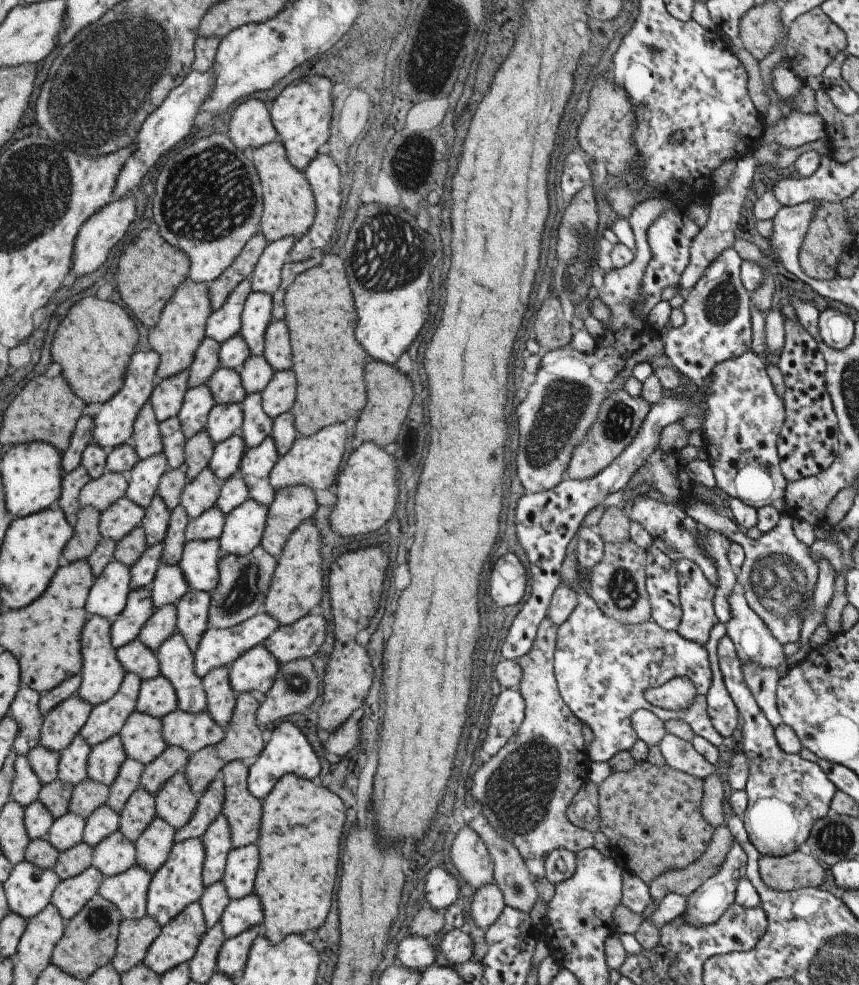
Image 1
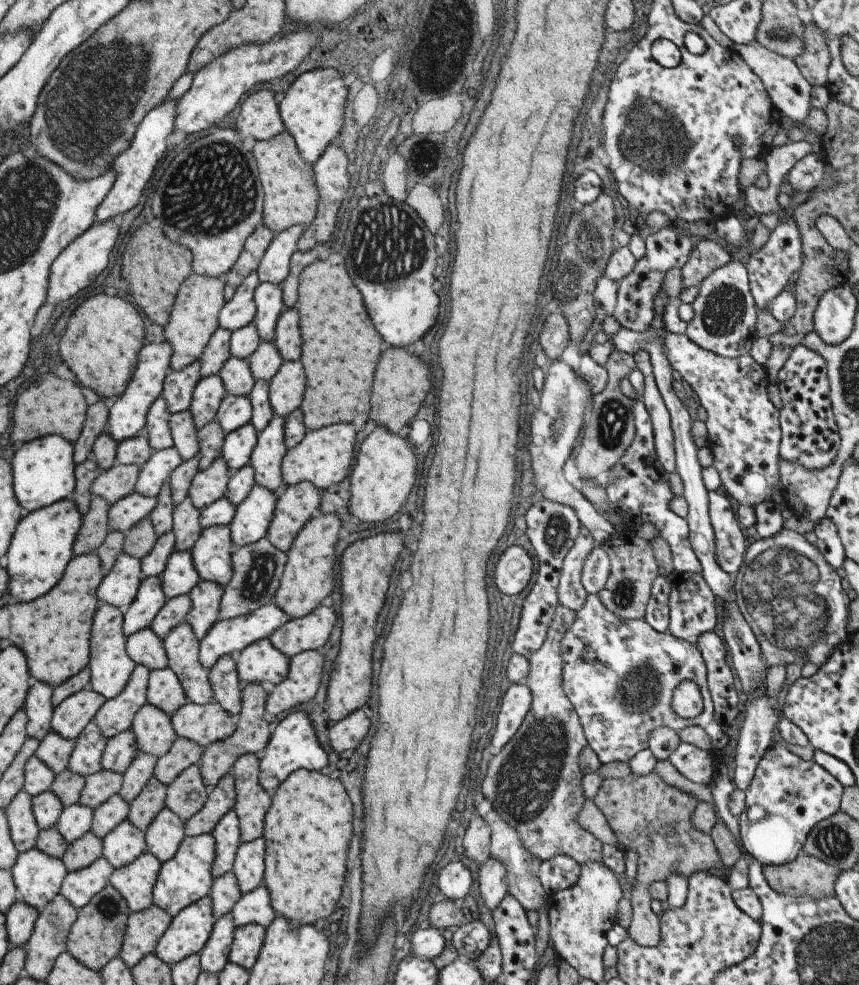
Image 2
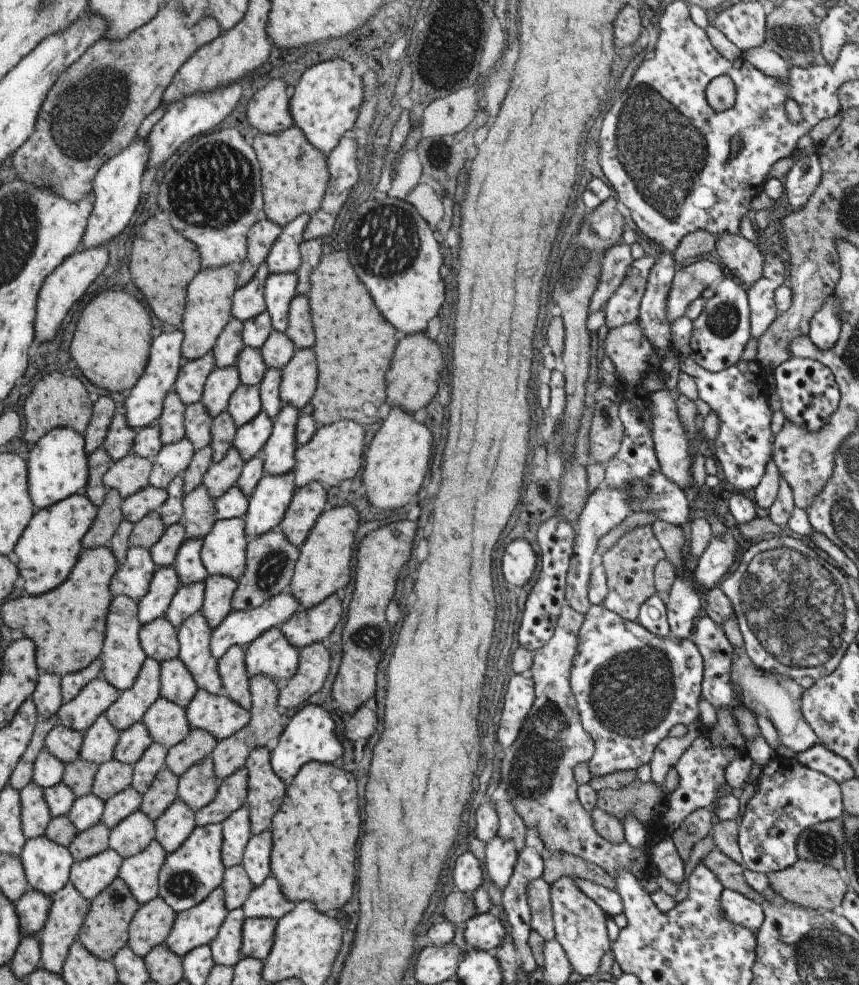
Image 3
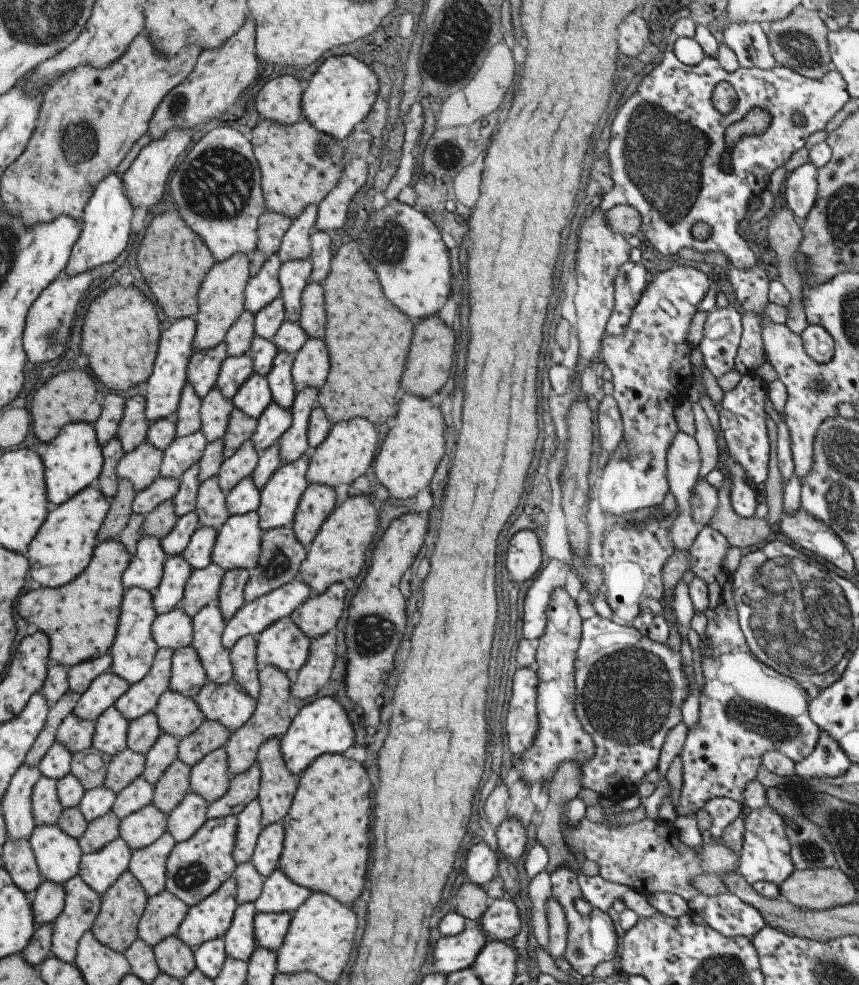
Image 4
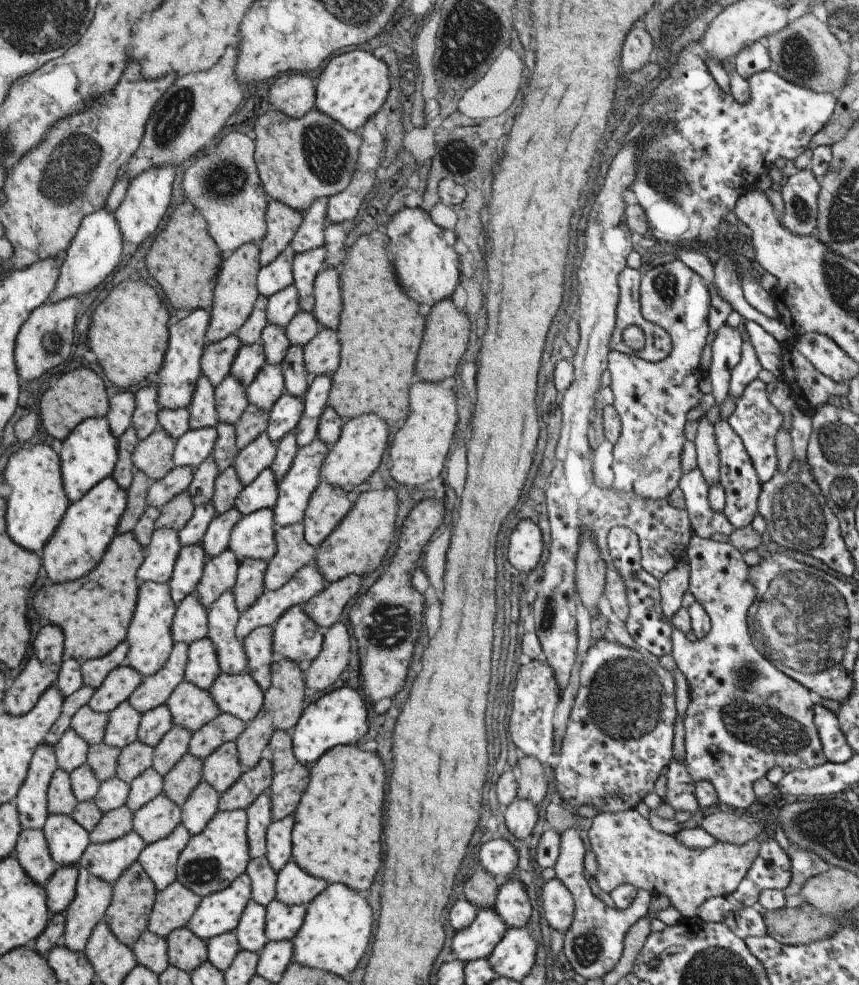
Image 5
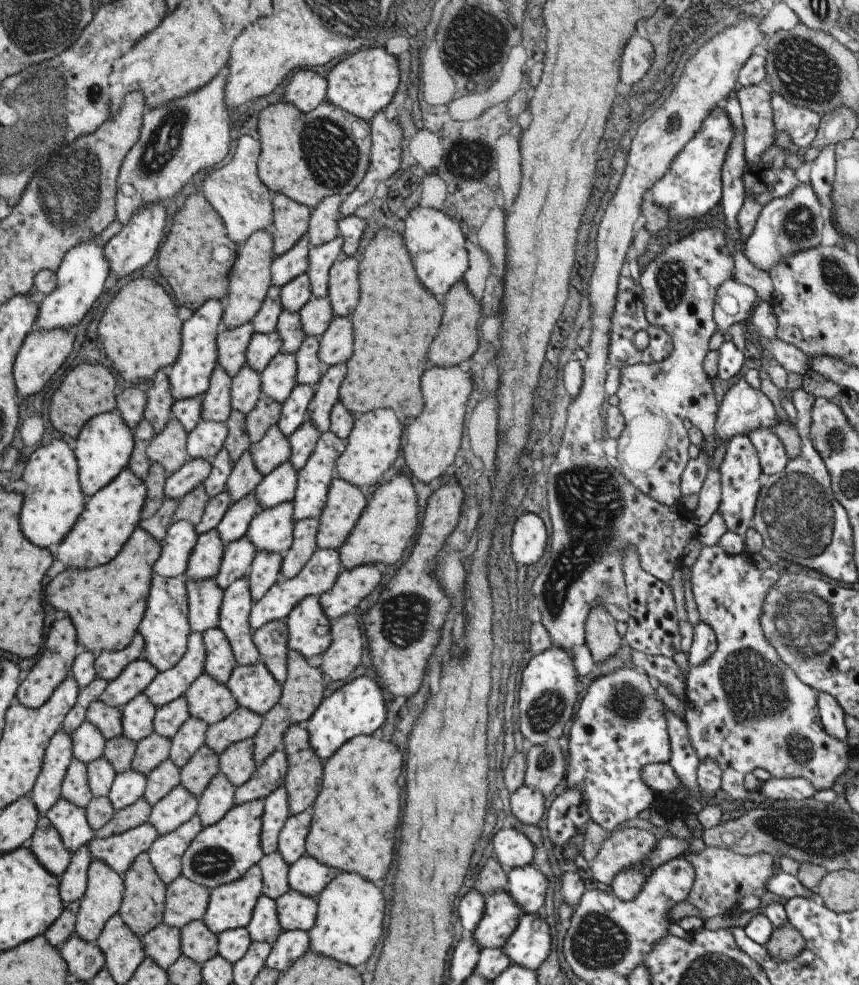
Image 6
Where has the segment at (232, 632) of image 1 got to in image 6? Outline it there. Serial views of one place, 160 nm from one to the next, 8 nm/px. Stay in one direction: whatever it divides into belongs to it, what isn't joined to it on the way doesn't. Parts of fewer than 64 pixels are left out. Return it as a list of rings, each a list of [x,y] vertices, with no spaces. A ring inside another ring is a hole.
[[[315,549],[303,568],[290,579],[279,578],[271,588],[259,599],[252,603],[248,614],[248,625],[251,630],[263,626],[272,620],[285,620],[291,609],[306,596],[318,597],[322,592],[327,592],[328,588],[336,581],[337,575],[342,570],[342,564],[335,549]]]

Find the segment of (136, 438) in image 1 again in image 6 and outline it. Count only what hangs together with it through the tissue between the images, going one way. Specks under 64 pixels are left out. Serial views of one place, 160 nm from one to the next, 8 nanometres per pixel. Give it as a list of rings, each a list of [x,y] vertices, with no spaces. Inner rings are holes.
[[[221,367],[211,373],[207,390],[202,395],[200,420],[223,422],[232,411],[230,407],[230,377]]]

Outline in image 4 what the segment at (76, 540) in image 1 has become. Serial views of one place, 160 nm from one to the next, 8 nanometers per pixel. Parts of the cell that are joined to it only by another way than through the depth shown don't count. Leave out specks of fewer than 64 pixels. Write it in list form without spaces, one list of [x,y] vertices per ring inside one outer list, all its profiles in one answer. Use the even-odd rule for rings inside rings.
[[[118,480],[115,496],[109,499],[110,505],[103,522],[100,524],[96,542],[116,539],[119,536],[132,513],[131,505],[135,495],[136,490],[128,480]]]

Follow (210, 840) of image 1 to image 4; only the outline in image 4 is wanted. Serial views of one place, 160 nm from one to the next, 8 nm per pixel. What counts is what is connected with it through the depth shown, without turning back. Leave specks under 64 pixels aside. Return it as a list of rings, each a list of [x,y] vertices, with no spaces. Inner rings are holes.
[[[257,798],[253,799],[236,816],[236,833],[234,836],[233,858],[236,864],[249,861],[254,846],[262,829],[261,809]]]

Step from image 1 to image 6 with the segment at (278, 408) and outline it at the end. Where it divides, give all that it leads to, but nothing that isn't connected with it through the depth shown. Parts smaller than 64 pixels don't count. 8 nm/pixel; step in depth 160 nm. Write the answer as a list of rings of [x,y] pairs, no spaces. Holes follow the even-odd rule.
[[[334,316],[319,338],[318,359],[324,368],[345,363],[353,352],[353,330],[347,317]]]

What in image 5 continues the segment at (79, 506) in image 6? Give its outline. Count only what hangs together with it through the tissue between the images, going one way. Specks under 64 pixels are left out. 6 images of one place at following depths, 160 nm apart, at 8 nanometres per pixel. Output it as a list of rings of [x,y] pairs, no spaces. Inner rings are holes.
[[[35,444],[31,448],[17,450],[3,471],[3,483],[10,487],[7,498],[7,534],[21,548],[39,552],[53,535],[67,502],[59,478],[59,458],[47,444]]]

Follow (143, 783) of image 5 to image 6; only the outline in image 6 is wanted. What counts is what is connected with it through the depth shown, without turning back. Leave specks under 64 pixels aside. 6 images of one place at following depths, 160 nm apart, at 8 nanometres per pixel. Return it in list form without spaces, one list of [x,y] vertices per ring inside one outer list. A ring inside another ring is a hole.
[[[167,758],[146,776],[145,790],[141,797],[150,805],[155,804],[179,784],[179,768],[171,759]]]

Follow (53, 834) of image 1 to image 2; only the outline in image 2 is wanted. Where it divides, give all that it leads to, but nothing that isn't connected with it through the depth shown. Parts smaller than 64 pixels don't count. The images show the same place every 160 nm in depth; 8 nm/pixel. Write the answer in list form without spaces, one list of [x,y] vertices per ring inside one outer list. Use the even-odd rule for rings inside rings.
[[[79,802],[63,807],[55,828],[68,843],[73,842],[90,830],[93,811]]]

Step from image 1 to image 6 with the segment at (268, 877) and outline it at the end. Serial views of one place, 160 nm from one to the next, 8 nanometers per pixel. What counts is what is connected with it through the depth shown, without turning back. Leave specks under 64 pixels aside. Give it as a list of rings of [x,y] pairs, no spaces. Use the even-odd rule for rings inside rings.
[[[357,735],[343,743],[322,764],[320,791],[310,808],[312,817],[305,837],[305,854],[341,873],[355,872],[369,882],[385,876],[393,856],[395,828],[399,824],[399,794],[403,782],[397,780],[401,776],[401,768],[403,756],[391,742],[377,740],[371,735]]]

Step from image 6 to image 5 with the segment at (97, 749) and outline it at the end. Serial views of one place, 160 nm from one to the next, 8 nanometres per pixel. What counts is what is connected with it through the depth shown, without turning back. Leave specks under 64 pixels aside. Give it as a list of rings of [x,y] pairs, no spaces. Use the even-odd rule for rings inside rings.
[[[73,730],[63,732],[63,736],[54,745],[55,764],[59,770],[69,773],[78,768],[87,758],[87,744]]]

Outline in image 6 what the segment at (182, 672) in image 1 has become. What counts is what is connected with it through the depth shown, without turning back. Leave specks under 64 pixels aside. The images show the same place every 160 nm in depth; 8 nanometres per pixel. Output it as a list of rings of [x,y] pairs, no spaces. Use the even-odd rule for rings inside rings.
[[[247,576],[234,580],[223,592],[217,627],[227,637],[237,665],[255,664],[260,660],[260,654],[252,641],[253,630],[248,625],[253,600]]]

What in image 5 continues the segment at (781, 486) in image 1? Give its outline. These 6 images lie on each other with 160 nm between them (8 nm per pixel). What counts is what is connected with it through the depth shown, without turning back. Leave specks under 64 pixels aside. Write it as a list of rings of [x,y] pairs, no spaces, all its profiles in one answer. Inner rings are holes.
[[[754,379],[741,390],[741,396],[735,400],[735,407],[727,418],[727,424],[736,436],[739,436],[745,452],[751,461],[753,470],[760,483],[770,480],[775,474],[777,460],[775,456],[775,434],[781,427],[781,414],[769,404],[765,395],[766,384],[761,380]]]

